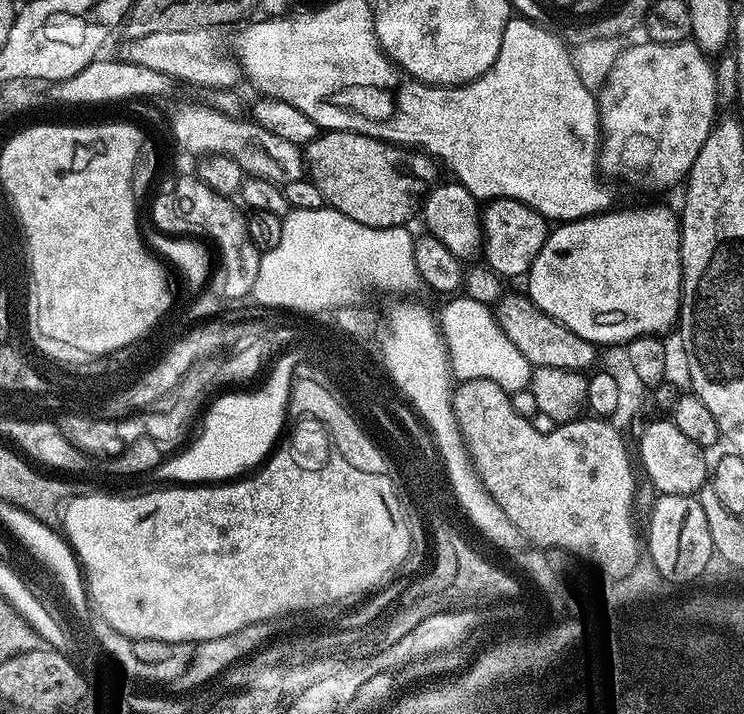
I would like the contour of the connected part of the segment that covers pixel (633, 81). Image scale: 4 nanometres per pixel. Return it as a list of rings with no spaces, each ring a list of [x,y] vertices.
[[[691,39],[683,40],[681,44],[654,44],[651,42],[643,42],[644,44],[636,44],[633,48],[628,48],[619,53],[616,62],[605,79],[604,87],[598,92],[598,103],[600,105],[600,127],[602,129],[602,160],[612,172],[621,172],[624,176],[633,176],[636,180],[641,180],[644,184],[653,184],[656,188],[668,188],[671,184],[676,184],[685,179],[690,170],[690,166],[694,166],[694,158],[698,158],[698,150],[702,150],[702,142],[706,142],[706,138],[710,134],[713,124],[718,119],[718,101],[716,94],[715,72],[713,61],[709,59],[703,48]]]

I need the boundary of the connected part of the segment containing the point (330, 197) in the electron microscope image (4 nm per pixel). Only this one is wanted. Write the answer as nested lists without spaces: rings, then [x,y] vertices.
[[[331,130],[321,131],[309,144],[303,145],[302,148],[302,164],[306,169],[307,179],[312,180],[314,186],[318,186],[318,190],[322,190],[325,205],[329,208],[337,208],[342,214],[354,218],[354,222],[371,228],[399,228],[409,223],[407,220],[412,216],[412,164],[408,161],[408,156],[409,153],[405,149],[395,144],[386,144],[382,140],[375,140],[357,132],[333,132]]]

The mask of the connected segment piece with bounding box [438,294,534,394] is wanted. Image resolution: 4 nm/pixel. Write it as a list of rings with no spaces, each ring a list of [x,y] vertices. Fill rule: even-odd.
[[[466,294],[448,298],[444,309],[438,312],[438,323],[448,346],[448,357],[452,362],[452,372],[457,381],[489,380],[508,393],[522,391],[529,387],[534,366],[510,342],[510,338],[496,321],[496,313],[491,307],[476,302]]]

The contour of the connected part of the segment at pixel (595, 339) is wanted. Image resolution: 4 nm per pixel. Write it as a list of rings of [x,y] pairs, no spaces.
[[[630,208],[626,212],[616,212],[617,210],[609,210],[607,212],[599,213],[595,216],[585,216],[582,220],[570,220],[561,223],[559,226],[553,227],[549,231],[546,242],[542,246],[542,250],[538,250],[538,258],[534,258],[534,262],[528,268],[526,273],[526,281],[528,280],[528,289],[526,289],[526,295],[531,300],[532,305],[538,310],[545,312],[550,318],[554,318],[559,324],[564,324],[570,330],[574,330],[574,334],[578,334],[578,338],[586,338],[590,343],[597,346],[603,346],[603,344],[620,344],[620,346],[627,345],[628,341],[633,340],[638,336],[651,336],[653,334],[664,334],[664,331],[671,326],[672,323],[677,323],[678,317],[682,312],[682,281],[680,278],[680,221],[677,213],[670,212],[666,208]]]

